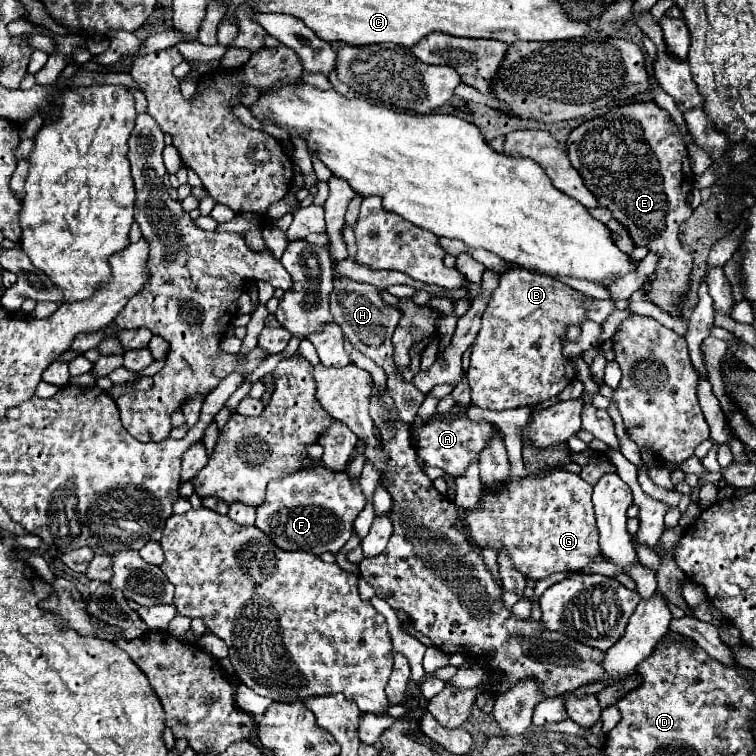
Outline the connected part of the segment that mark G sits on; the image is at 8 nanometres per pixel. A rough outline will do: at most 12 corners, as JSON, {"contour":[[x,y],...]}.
{"contour":[[561,467],[483,487],[461,523],[533,581],[601,557],[591,485]]}

